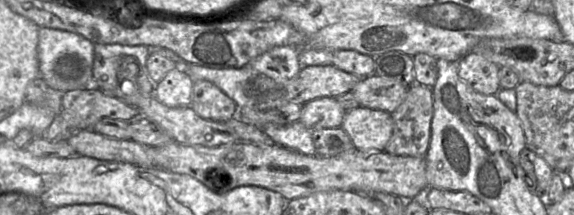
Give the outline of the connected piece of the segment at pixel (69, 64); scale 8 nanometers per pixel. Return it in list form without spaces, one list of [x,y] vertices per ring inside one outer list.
[[[39,27],[38,60],[40,78],[53,90],[65,93],[97,88],[92,75],[94,43],[77,33]]]

